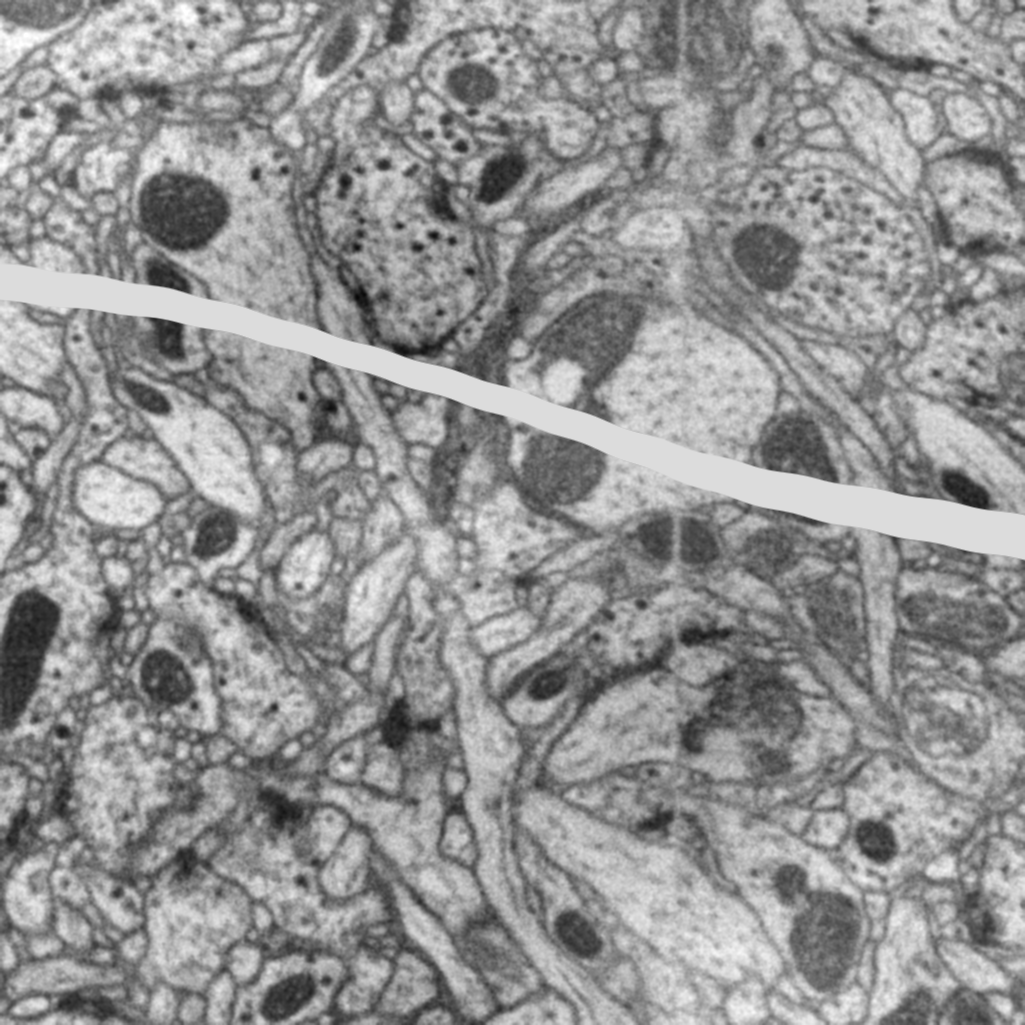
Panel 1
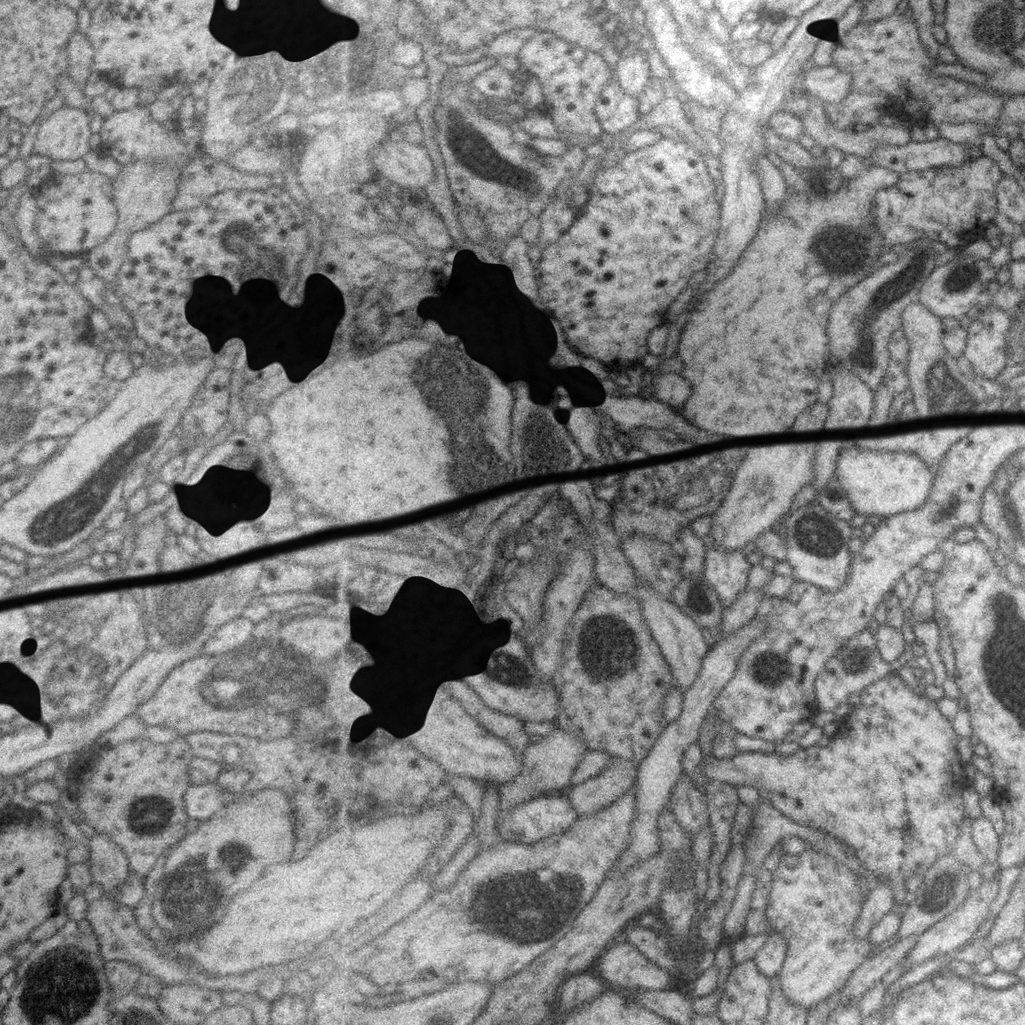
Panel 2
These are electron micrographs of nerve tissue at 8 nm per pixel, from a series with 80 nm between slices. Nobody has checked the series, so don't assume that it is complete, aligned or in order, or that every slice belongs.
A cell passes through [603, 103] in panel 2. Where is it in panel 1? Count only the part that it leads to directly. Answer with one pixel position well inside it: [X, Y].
[434, 123]

